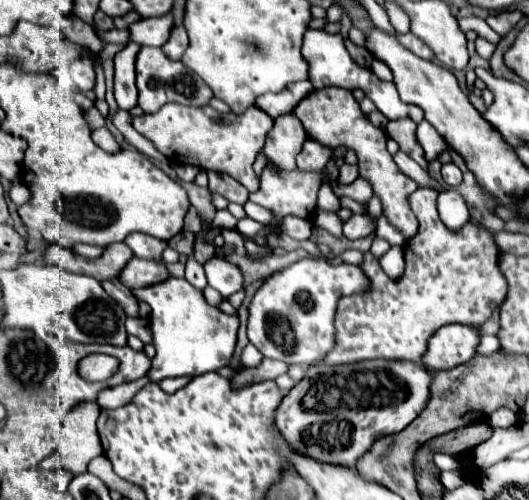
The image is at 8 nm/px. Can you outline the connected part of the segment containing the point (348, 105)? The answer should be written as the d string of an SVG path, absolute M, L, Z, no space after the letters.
M322 88L322 90L312 90L304 100L300 100L300 104L294 108L294 114L298 116L298 120L302 122L306 134L314 140L318 140L324 146L336 148L336 146L348 146L358 154L358 168L360 168L360 176L366 178L374 192L380 196L382 206L384 206L384 216L402 230L402 234L406 238L412 238L418 230L418 220L410 210L408 204L408 196L418 188L418 184L408 178L406 174L402 174L398 170L398 166L394 164L392 156L386 150L386 132L372 126L358 102L354 100L350 90L344 88Z

